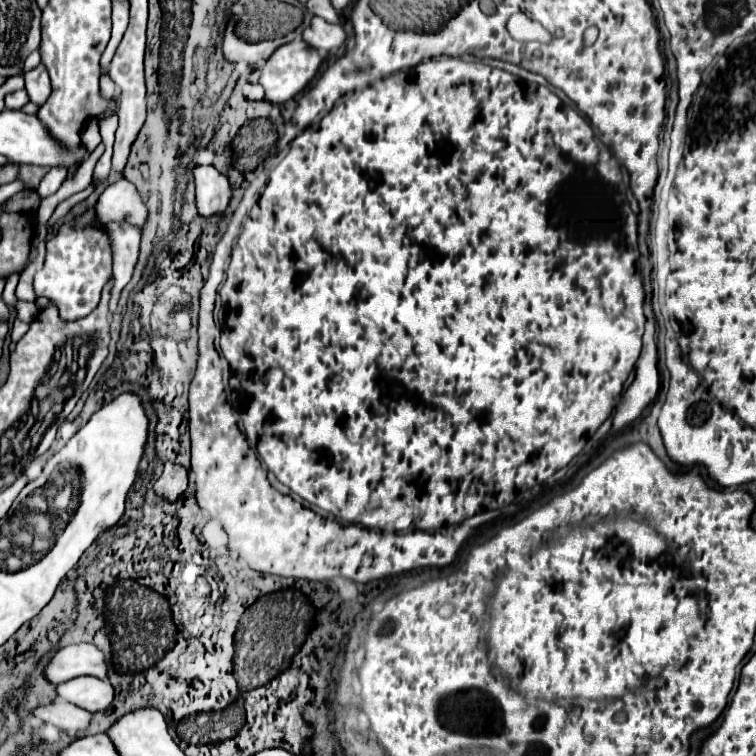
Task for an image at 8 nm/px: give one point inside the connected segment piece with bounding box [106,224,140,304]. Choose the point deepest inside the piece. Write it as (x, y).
(125, 239)

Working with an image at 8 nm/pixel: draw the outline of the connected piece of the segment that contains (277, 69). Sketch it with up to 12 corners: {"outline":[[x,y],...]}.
{"outline":[[302,38],[270,56],[260,84],[282,104],[312,82],[322,56]]}

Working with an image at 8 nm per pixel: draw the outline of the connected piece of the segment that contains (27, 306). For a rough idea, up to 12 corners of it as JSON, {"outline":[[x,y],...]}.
{"outline":[[18,301],[18,318],[28,323],[38,314],[34,302]]}

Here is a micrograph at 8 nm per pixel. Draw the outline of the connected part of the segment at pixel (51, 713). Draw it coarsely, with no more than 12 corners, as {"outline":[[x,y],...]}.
{"outline":[[66,700],[36,708],[42,722],[66,730],[84,732],[92,722],[88,710]]}

